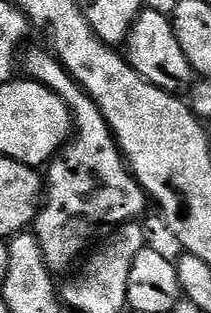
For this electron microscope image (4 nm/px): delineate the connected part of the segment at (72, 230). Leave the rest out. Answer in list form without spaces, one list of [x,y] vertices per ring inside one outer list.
[[[46,47],[29,48],[21,56],[26,79],[41,82],[41,86],[60,96],[71,107],[73,121],[71,139],[46,165],[45,199],[33,225],[33,235],[41,246],[45,266],[51,273],[60,274],[69,271],[106,228],[115,230],[119,225],[138,221],[149,205],[149,197],[132,176],[111,135],[111,127],[83,87],[63,69],[63,63],[54,52]]]

